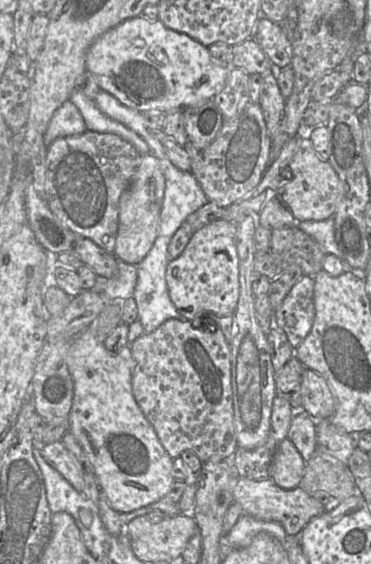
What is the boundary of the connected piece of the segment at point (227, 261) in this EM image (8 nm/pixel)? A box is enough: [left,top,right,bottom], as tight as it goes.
[165,220,240,321]

